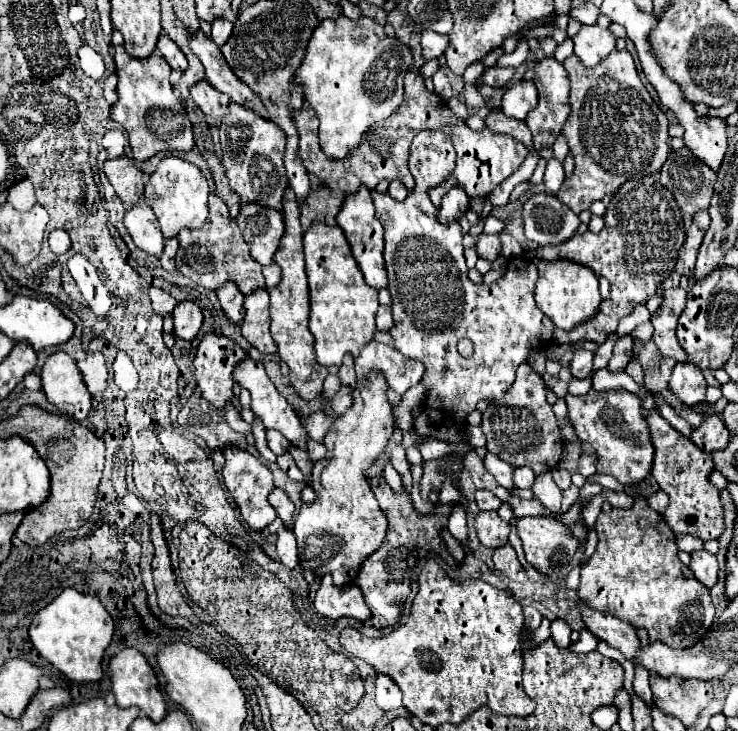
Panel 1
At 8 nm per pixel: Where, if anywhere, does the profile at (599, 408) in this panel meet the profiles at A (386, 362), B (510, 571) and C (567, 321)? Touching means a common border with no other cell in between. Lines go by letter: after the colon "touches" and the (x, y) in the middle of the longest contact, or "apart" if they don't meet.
A: apart
B: apart
C: apart

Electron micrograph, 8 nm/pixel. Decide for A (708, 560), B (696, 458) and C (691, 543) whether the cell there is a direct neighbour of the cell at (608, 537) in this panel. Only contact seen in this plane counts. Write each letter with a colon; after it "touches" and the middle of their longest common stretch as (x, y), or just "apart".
A: touches (698, 579)
B: touches (669, 525)
C: touches (676, 543)

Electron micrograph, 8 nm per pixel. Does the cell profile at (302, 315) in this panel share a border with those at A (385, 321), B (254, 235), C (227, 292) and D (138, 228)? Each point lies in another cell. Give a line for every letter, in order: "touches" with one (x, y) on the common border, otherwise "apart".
A: apart
B: touches (282, 236)
C: apart
D: apart

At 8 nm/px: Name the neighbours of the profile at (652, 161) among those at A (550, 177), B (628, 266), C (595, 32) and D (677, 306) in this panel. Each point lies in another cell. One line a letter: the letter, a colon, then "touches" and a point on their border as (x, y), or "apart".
A: touches (560, 186)
B: touches (624, 182)
C: touches (596, 64)
D: apart

